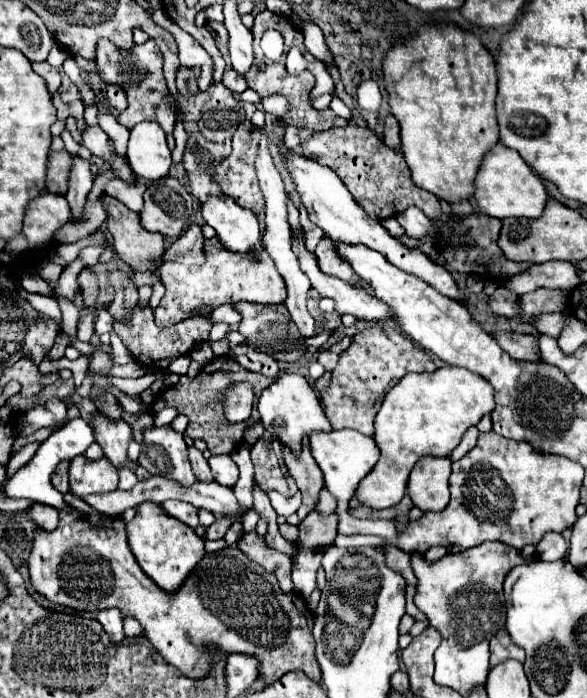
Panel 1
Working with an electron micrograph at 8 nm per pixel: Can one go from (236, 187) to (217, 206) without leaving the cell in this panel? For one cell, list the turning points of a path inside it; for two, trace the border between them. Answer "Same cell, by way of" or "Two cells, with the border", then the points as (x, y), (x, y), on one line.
Two cells, with the border (222, 194), (231, 196), (232, 200), (235, 200), (239, 207), (253, 211), (258, 216)

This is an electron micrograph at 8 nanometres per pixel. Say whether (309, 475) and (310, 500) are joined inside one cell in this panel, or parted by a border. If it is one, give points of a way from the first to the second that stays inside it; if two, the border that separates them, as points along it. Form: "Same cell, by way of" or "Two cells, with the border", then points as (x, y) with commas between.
Same cell, by way of (312, 488)

